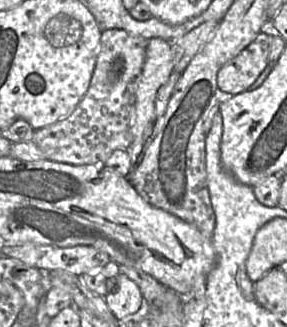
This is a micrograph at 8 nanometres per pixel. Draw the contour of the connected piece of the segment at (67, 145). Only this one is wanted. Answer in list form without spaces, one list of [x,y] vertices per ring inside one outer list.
[[[121,29],[102,31],[95,69],[85,96],[69,116],[34,131],[32,141],[46,159],[73,165],[105,166],[115,150],[127,150],[132,145],[136,87],[148,40]]]

